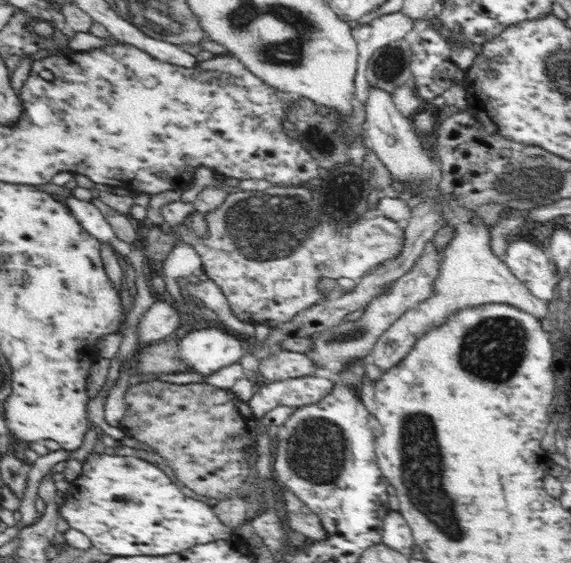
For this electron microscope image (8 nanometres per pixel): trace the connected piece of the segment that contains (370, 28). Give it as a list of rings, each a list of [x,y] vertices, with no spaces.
[[[406,16],[406,23],[394,23],[394,17],[373,18],[368,24],[356,26],[352,34],[358,50],[356,74],[354,75],[354,95],[355,99],[364,104],[368,101],[368,87],[366,79],[366,69],[369,59],[374,52],[393,41],[402,39],[402,35],[407,35],[412,31],[412,25]]]

